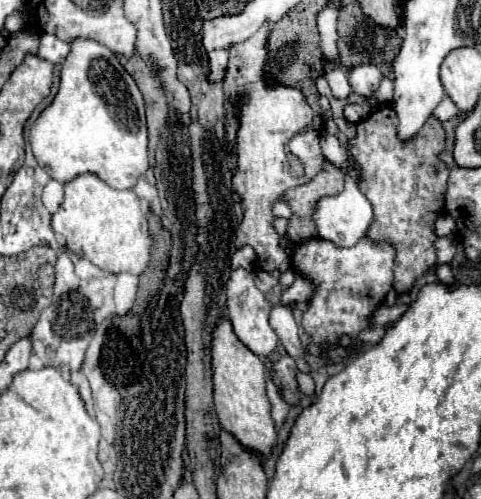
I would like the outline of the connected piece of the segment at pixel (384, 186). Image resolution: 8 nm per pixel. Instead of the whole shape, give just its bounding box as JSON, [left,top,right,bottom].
[349,105,449,293]

